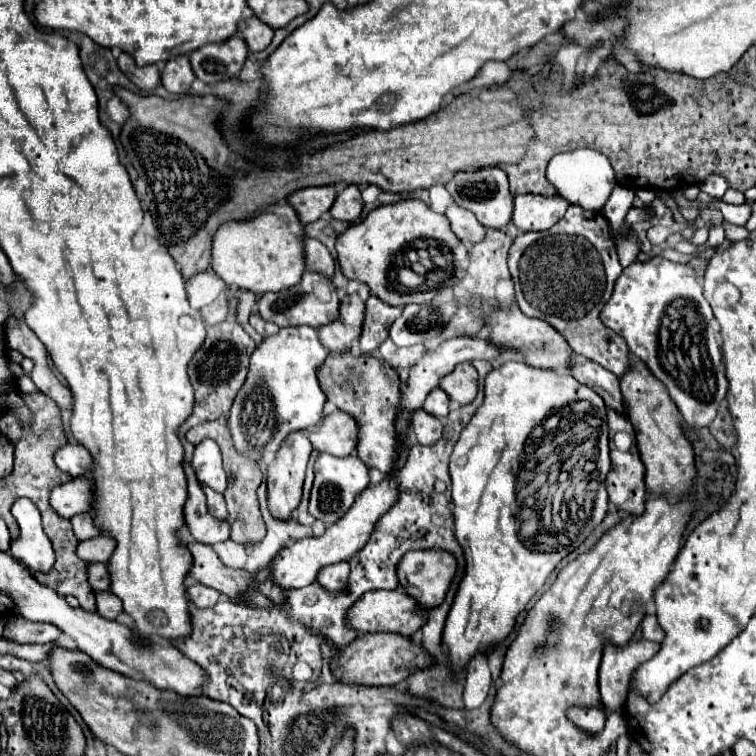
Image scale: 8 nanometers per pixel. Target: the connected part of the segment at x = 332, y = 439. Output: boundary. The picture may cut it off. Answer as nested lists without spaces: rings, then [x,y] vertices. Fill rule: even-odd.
[[[334,410],[322,420],[318,432],[312,432],[308,436],[308,440],[318,452],[328,452],[332,456],[350,456],[356,450],[358,432],[358,422],[350,414]]]

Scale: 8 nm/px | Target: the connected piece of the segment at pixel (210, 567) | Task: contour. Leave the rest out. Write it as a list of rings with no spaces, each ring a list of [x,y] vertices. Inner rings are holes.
[[[190,542],[190,544],[186,544],[186,548],[192,554],[190,576],[194,580],[226,594],[232,602],[240,602],[240,592],[244,592],[252,584],[254,576],[244,570],[234,570],[234,568],[224,566],[220,562],[218,554],[208,544]]]

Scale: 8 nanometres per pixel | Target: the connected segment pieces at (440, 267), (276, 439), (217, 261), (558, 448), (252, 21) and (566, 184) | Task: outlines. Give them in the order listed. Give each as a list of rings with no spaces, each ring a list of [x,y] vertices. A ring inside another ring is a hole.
[[[402,200],[402,202],[396,202],[396,204],[386,204],[386,206],[380,206],[376,210],[372,210],[360,224],[356,226],[350,226],[342,236],[338,236],[336,240],[336,252],[338,252],[338,262],[340,262],[340,270],[344,272],[344,276],[348,280],[362,280],[370,286],[370,292],[376,294],[378,298],[382,298],[386,304],[392,304],[392,306],[406,306],[410,302],[430,302],[438,292],[442,292],[444,288],[452,288],[452,284],[458,282],[458,278],[462,276],[462,266],[464,262],[468,260],[468,248],[460,242],[460,238],[450,230],[450,220],[444,218],[444,214],[436,214],[432,212],[422,200]]]
[[[310,326],[282,328],[276,336],[270,336],[256,346],[250,356],[246,382],[234,398],[228,416],[234,446],[238,446],[240,454],[272,460],[288,434],[312,428],[322,420],[326,394],[320,388],[316,372],[326,356],[328,350],[322,346],[318,332]]]
[[[278,202],[278,206],[270,206],[254,218],[254,222],[230,222],[230,226],[222,226],[218,234],[214,236],[214,246],[212,246],[212,268],[214,272],[228,284],[236,284],[238,288],[250,290],[250,292],[280,292],[284,288],[290,288],[300,282],[304,268],[306,268],[306,258],[304,258],[304,226],[292,206],[288,202]]]
[[[506,362],[504,366],[492,370],[486,376],[486,396],[478,412],[472,416],[470,424],[462,430],[454,452],[450,456],[450,476],[452,476],[452,500],[456,504],[454,508],[454,536],[458,544],[464,550],[466,558],[466,568],[464,568],[464,578],[460,580],[458,592],[454,596],[452,608],[448,612],[444,632],[442,632],[442,646],[448,648],[448,660],[450,660],[450,670],[454,674],[466,670],[468,662],[482,650],[494,650],[500,642],[504,642],[516,626],[518,614],[526,610],[526,604],[532,600],[532,596],[544,586],[546,578],[550,572],[558,566],[558,562],[572,550],[576,548],[590,532],[602,522],[608,510],[608,492],[606,492],[606,474],[610,470],[610,448],[608,448],[608,422],[606,422],[606,404],[604,400],[586,384],[580,384],[572,374],[558,374],[556,370],[546,370],[546,368],[534,368],[524,362]],[[548,500],[548,524],[542,522],[542,508],[544,502]]]
[[[256,16],[242,20],[238,28],[240,28],[240,34],[244,36],[244,40],[252,52],[264,50],[272,42],[272,36],[274,36],[274,30]]]
[[[590,148],[556,154],[548,164],[546,176],[556,186],[558,194],[562,198],[566,198],[568,202],[578,204],[586,210],[600,210],[606,204],[606,200],[610,198],[614,186],[618,184],[616,172],[614,172],[610,160],[604,154],[600,154],[598,150],[590,150]]]

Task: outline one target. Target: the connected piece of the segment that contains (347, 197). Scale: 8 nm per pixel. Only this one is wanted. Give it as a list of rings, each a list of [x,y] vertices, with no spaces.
[[[350,184],[346,186],[336,202],[334,202],[334,208],[330,210],[330,214],[336,218],[336,220],[346,220],[346,222],[354,222],[360,218],[360,212],[362,212],[362,198],[360,198],[360,190],[356,184]]]

